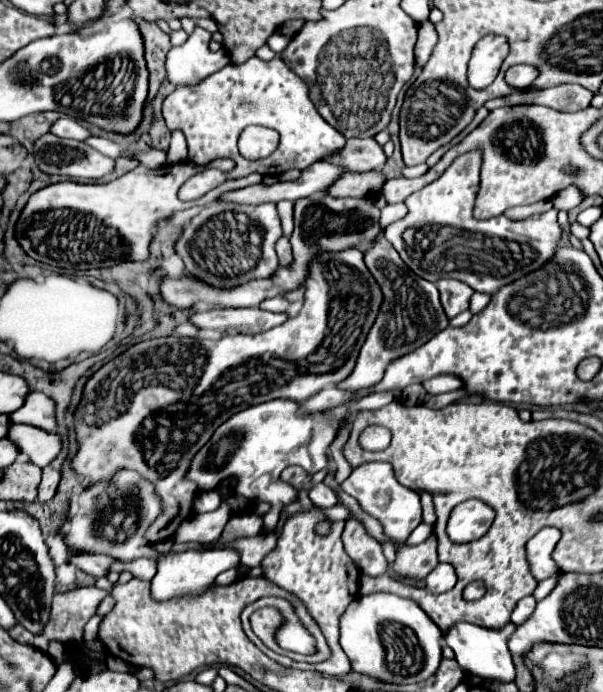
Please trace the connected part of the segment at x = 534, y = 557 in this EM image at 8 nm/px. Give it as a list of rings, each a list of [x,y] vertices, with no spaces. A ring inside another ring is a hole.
[[[545,527],[527,543],[529,569],[531,569],[531,573],[533,573],[533,577],[537,581],[543,581],[543,579],[559,575],[559,567],[553,561],[551,553],[553,553],[554,546],[556,546],[560,537],[561,533],[558,529]]]

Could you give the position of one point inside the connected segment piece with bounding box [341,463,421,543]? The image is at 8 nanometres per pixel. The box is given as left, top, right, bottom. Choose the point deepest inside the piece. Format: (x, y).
(397, 508)

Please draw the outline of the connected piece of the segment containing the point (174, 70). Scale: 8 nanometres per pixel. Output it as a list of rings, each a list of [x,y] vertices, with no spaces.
[[[195,27],[195,31],[189,35],[189,39],[183,45],[171,47],[165,61],[167,81],[173,83],[175,87],[197,85],[207,75],[229,65],[227,51],[225,49],[211,51],[209,41],[211,33]]]

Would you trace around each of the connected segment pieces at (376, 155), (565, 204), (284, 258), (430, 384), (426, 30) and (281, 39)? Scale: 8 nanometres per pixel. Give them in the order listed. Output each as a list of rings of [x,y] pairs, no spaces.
[[[353,137],[347,139],[341,151],[323,157],[323,161],[339,165],[347,171],[371,171],[371,169],[381,169],[387,159],[383,155],[381,145],[377,145],[375,139]]]
[[[573,185],[567,187],[567,189],[563,189],[563,191],[559,191],[559,193],[553,197],[555,209],[565,209],[565,211],[577,207],[581,201],[583,201],[583,195],[581,195],[581,191],[579,191],[577,187],[573,187]]]
[[[281,237],[281,239],[277,241],[277,257],[279,257],[279,265],[281,265],[281,267],[285,267],[285,265],[289,267],[289,265],[291,265],[291,261],[293,261],[291,257],[293,257],[293,255],[291,255],[291,243],[289,243],[287,237]]]
[[[435,375],[435,377],[431,377],[431,379],[427,379],[425,383],[423,383],[423,387],[425,387],[425,391],[429,393],[429,395],[439,395],[439,393],[449,393],[449,391],[455,391],[455,389],[461,389],[461,381],[459,381],[459,377],[455,377],[455,375]]]
[[[425,21],[423,25],[419,25],[419,39],[417,39],[417,45],[415,45],[415,61],[419,67],[423,67],[433,51],[437,43],[437,33],[435,33],[435,27],[431,21]]]
[[[273,33],[267,40],[267,45],[276,53],[281,53],[290,42],[290,38],[279,34]]]

